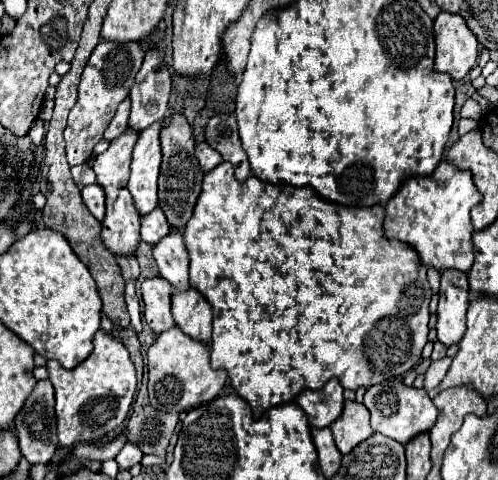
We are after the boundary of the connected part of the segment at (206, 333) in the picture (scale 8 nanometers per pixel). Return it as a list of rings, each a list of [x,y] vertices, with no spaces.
[[[189,289],[187,293],[173,293],[173,319],[175,325],[195,341],[211,341],[213,313],[205,297],[199,291]]]

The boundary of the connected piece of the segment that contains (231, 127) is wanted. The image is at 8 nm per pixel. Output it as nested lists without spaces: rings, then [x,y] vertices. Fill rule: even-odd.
[[[219,113],[209,119],[205,127],[205,141],[211,145],[211,149],[219,151],[223,161],[229,161],[235,167],[235,179],[245,181],[251,175],[247,155],[241,147],[239,135],[237,135],[237,123],[233,115]]]

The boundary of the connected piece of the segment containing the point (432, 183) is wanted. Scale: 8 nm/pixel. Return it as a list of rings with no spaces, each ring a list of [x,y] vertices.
[[[441,161],[433,175],[407,179],[401,189],[385,205],[385,237],[411,245],[421,265],[437,271],[457,269],[467,273],[473,265],[473,225],[469,211],[481,201],[471,173],[455,169],[451,163]]]

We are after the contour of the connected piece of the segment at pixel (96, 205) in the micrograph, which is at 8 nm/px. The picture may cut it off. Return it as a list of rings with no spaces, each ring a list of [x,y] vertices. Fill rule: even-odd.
[[[97,183],[93,185],[87,185],[81,189],[81,195],[83,195],[83,201],[87,205],[87,209],[91,211],[91,215],[101,221],[103,215],[105,215],[105,197],[103,197],[103,187],[99,187]]]

